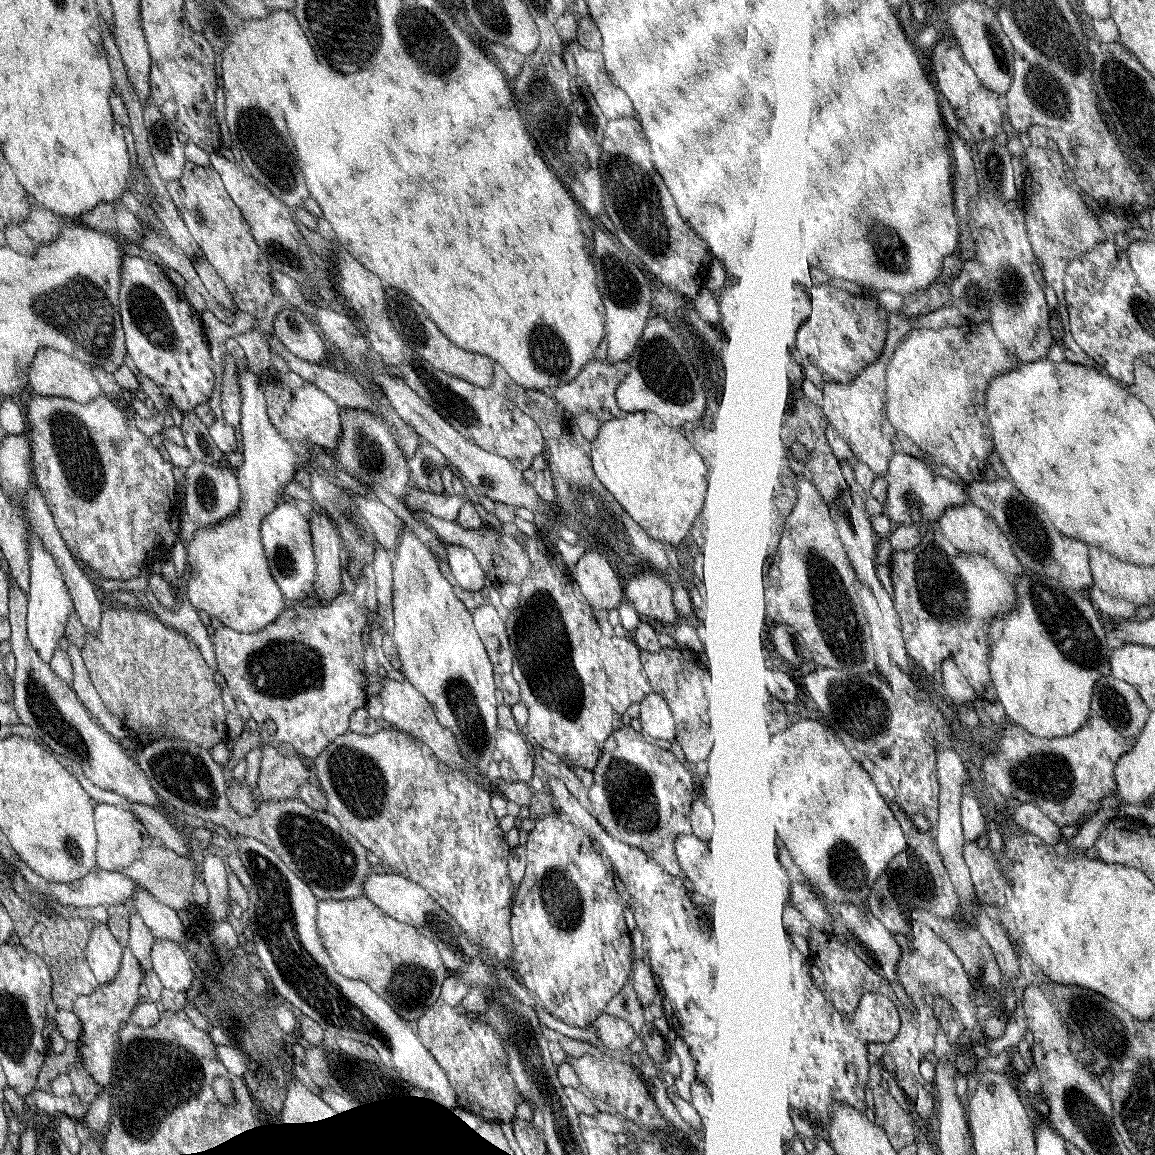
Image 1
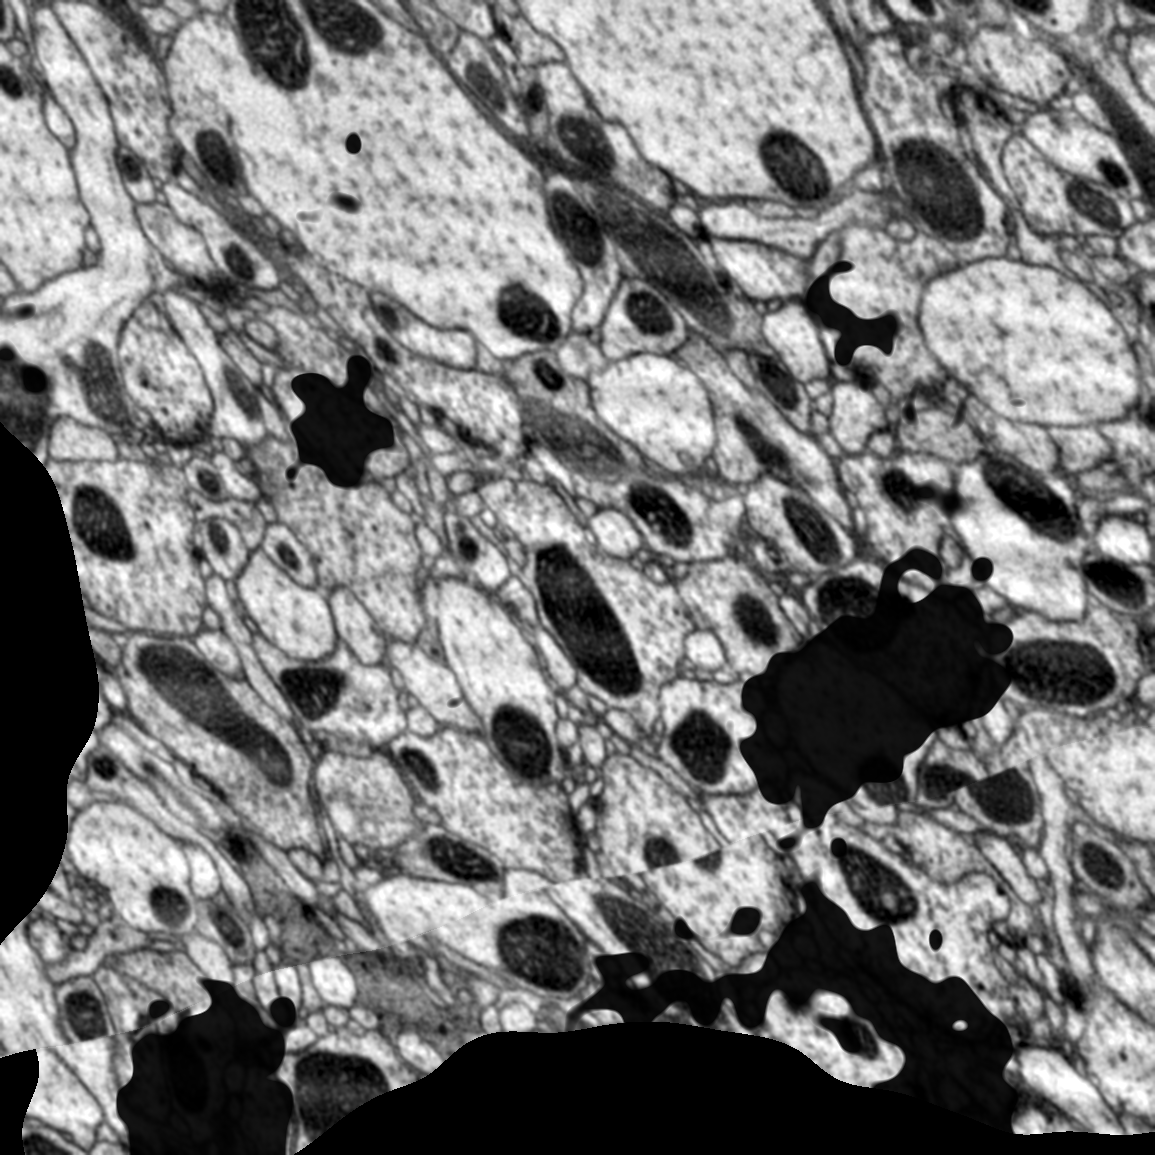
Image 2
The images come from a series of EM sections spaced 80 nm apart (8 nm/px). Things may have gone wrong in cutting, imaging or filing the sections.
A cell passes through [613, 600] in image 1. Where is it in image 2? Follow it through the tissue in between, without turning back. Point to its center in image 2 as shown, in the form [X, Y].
[615, 533]

